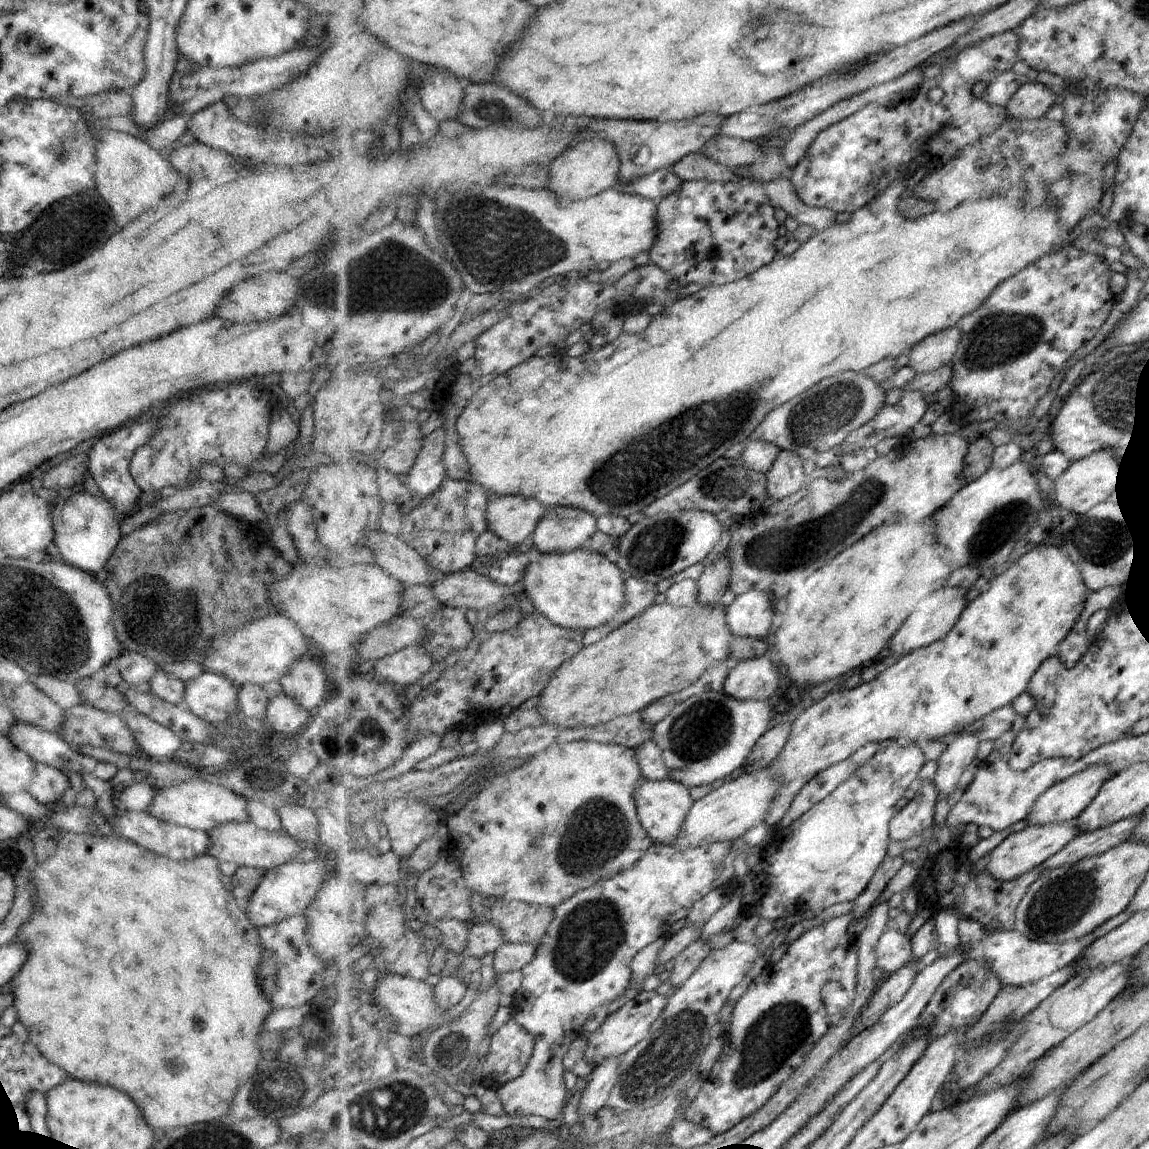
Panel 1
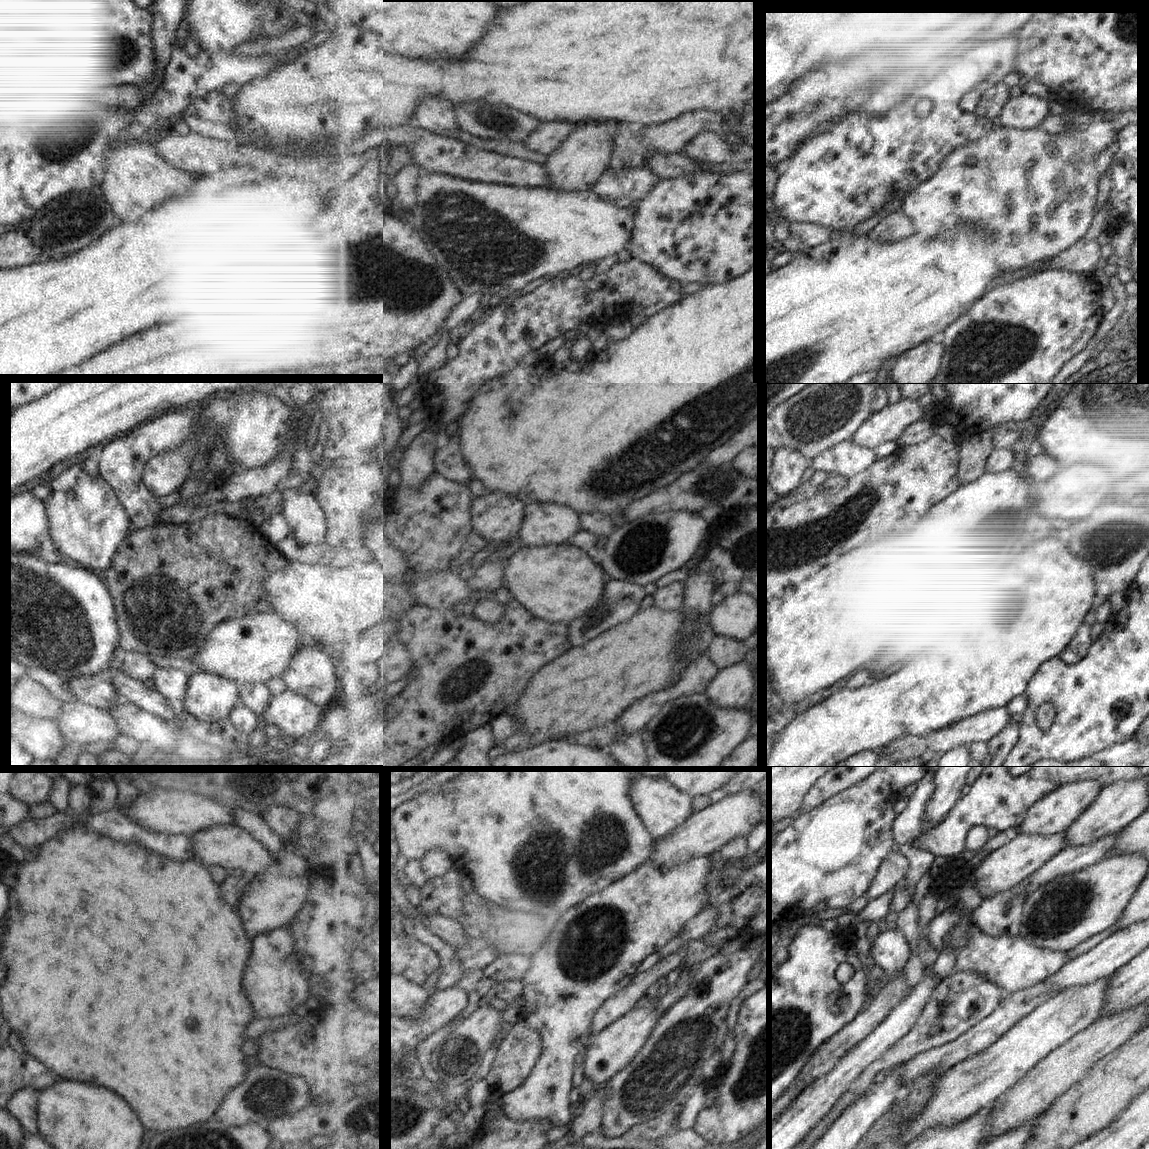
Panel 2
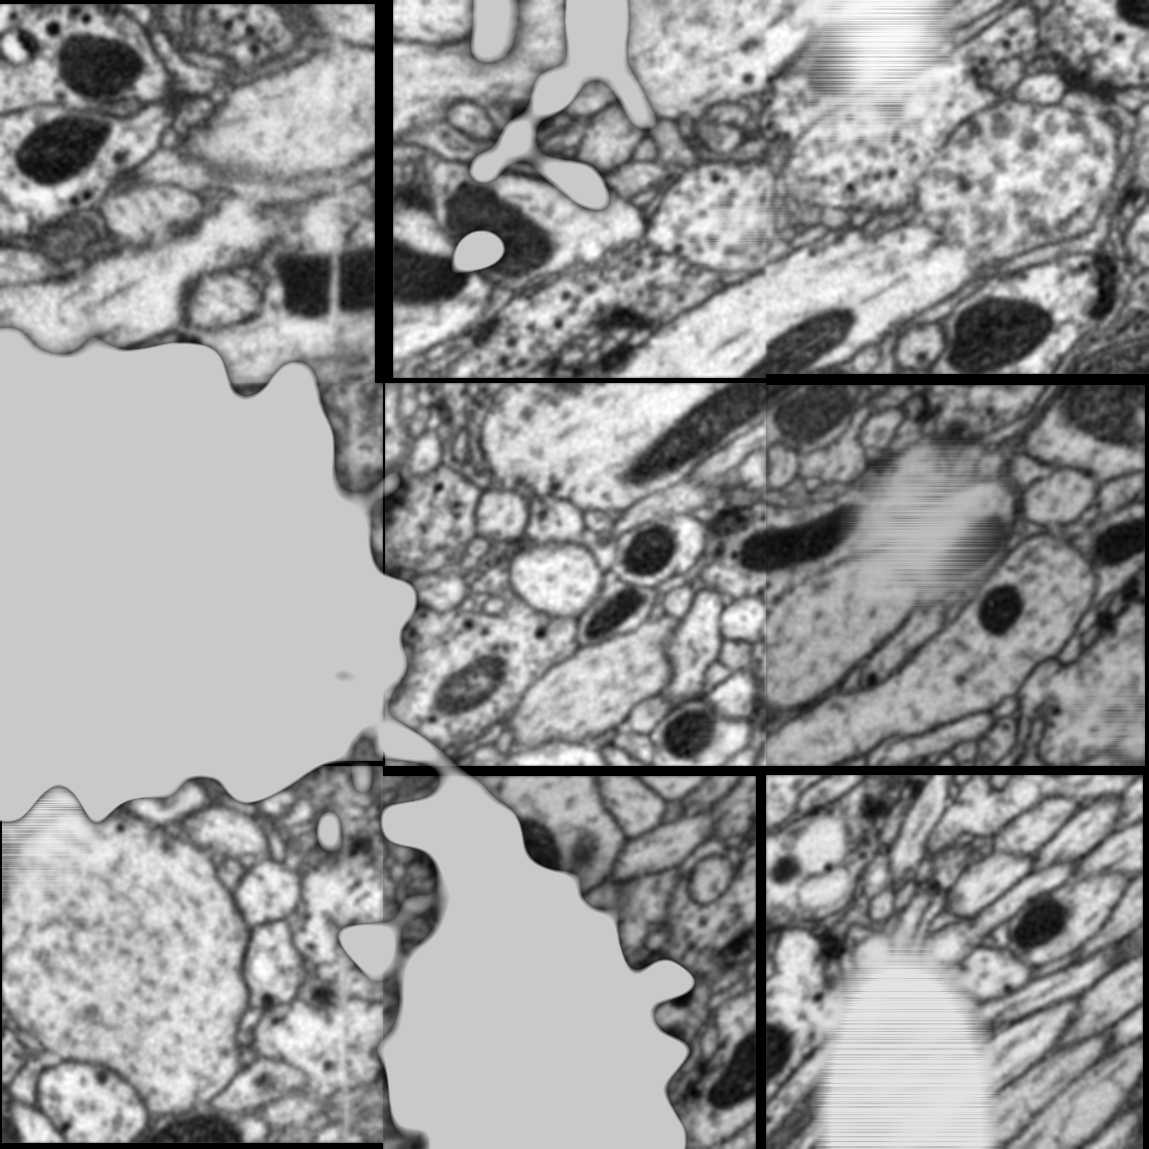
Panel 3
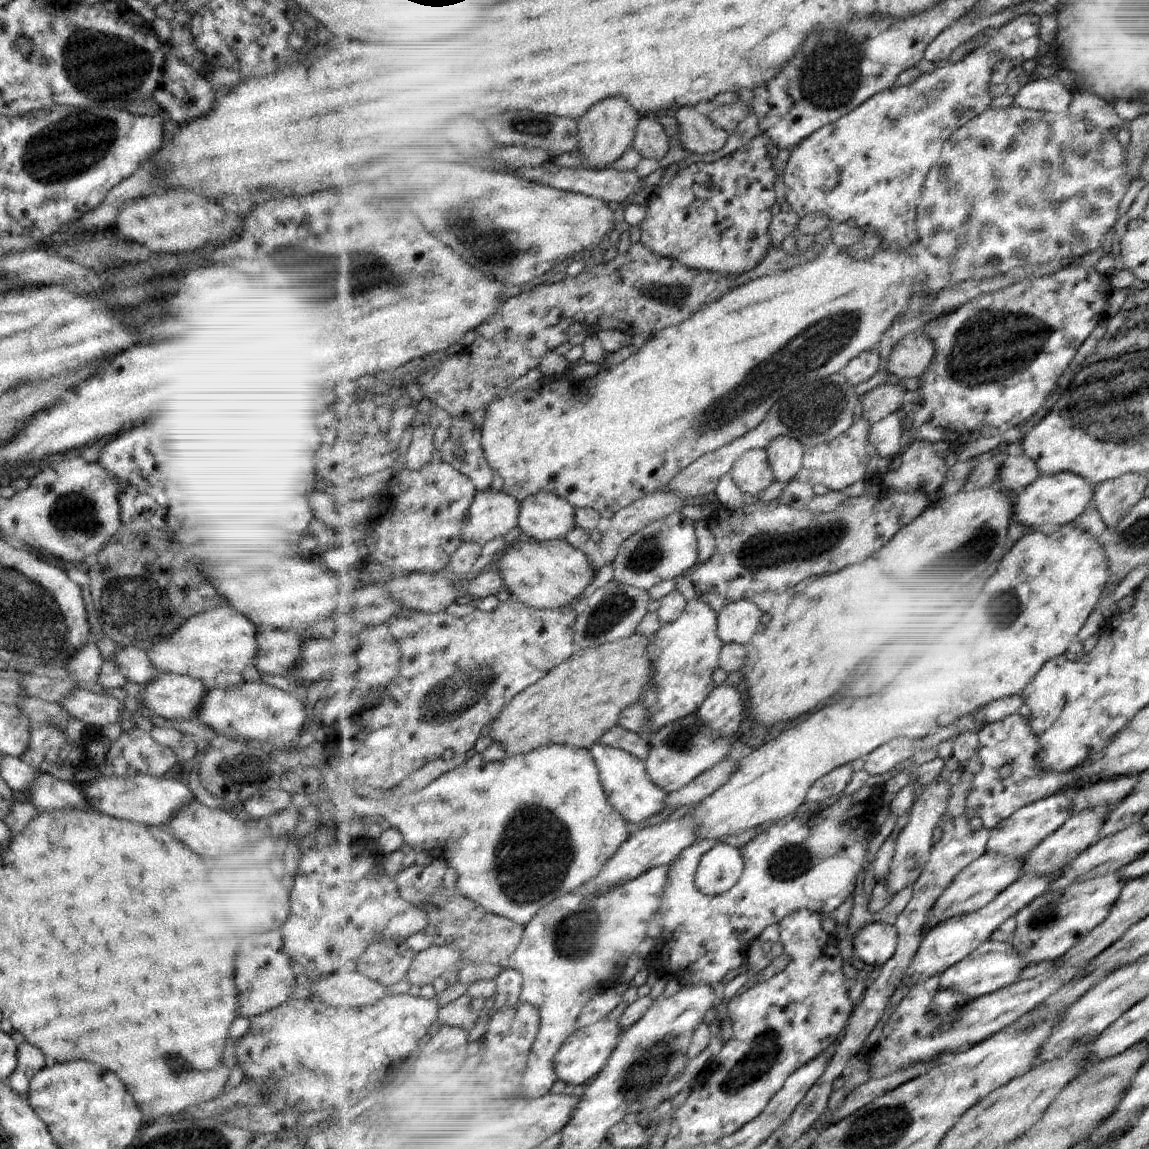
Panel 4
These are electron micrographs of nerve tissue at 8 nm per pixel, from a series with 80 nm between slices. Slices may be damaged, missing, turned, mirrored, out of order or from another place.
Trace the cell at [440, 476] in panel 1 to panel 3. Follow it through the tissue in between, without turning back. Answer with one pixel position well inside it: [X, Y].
[428, 453]

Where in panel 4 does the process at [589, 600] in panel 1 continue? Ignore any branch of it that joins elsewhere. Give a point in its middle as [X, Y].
[549, 575]

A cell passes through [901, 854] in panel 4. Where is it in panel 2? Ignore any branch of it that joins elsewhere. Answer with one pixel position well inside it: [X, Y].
[950, 779]

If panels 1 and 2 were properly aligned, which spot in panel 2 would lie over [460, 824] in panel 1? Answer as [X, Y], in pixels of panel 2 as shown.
[468, 830]

